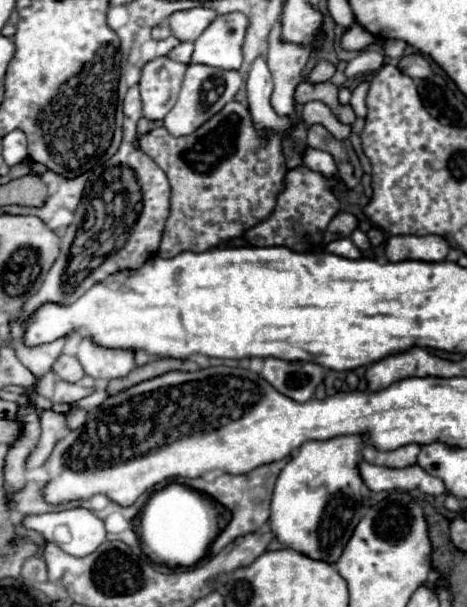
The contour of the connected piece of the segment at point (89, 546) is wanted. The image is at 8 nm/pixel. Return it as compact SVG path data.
M81 506L61 512L27 516L23 524L41 532L45 540L57 544L71 556L87 556L105 542L103 520Z

